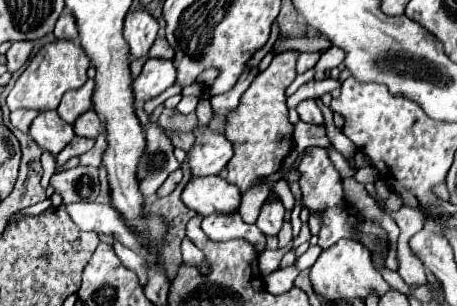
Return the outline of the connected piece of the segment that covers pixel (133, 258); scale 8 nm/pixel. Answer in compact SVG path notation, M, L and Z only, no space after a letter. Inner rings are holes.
M115 241L113 245L116 255L121 260L122 264L134 271L139 279L139 284L144 287L147 283L147 273L145 269L145 261L135 252L129 251L128 248Z

